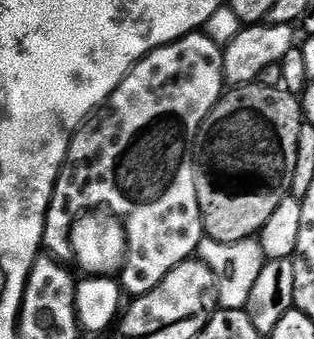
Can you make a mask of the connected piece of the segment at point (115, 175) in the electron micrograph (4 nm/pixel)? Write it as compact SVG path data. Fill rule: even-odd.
M202 31L190 32L172 44L155 48L136 62L131 72L113 90L106 104L95 109L71 139L71 148L59 171L51 201L47 207L47 221L43 227L46 251L60 262L72 259L71 225L76 215L75 180L79 196L91 210L106 206L123 222L127 232L127 259L121 280L132 297L149 294L173 271L198 253L199 243L205 238L203 219L197 202L197 178L193 145L207 116L217 106L225 91L223 48Z

